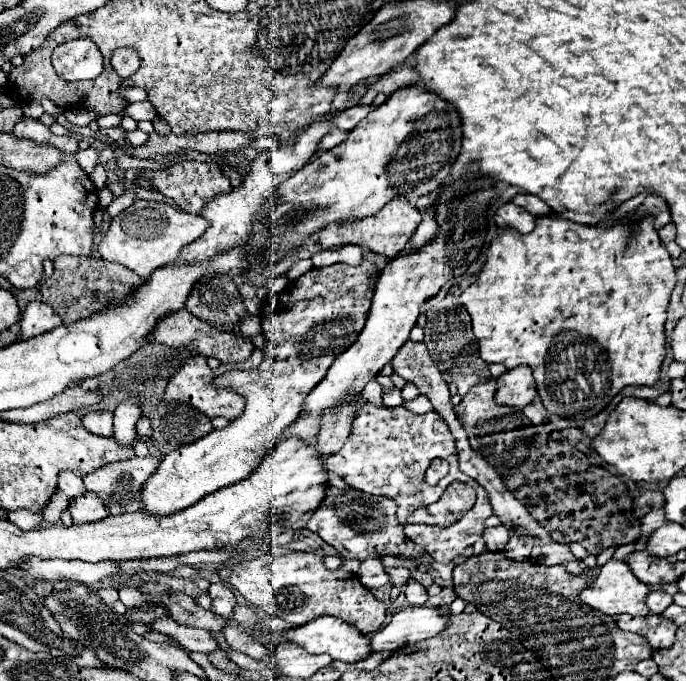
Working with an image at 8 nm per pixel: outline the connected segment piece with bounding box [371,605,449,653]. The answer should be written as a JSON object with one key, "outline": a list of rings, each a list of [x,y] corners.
{"outline":[[[407,607],[393,615],[385,629],[371,635],[371,649],[377,653],[393,653],[407,643],[435,637],[447,625],[449,619],[437,607]]]}

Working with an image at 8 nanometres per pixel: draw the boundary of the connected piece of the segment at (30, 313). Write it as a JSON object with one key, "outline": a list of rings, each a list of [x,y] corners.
{"outline":[[[29,303],[21,319],[21,339],[31,339],[47,333],[61,325],[59,313],[55,313],[47,303]]]}

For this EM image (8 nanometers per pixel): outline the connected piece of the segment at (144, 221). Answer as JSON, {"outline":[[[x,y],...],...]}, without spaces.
{"outline":[[[137,199],[131,207],[121,211],[113,221],[109,231],[97,245],[97,251],[103,259],[121,263],[141,275],[143,279],[149,277],[155,269],[175,263],[179,259],[179,251],[197,241],[211,223],[201,215],[189,215],[175,209],[169,203],[157,201],[141,201]]]}

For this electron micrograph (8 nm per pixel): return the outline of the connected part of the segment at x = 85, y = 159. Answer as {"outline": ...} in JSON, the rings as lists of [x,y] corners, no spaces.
{"outline":[[[87,147],[87,149],[79,149],[75,153],[75,159],[81,165],[81,169],[89,175],[95,169],[95,165],[99,163],[99,153],[93,147]]]}

